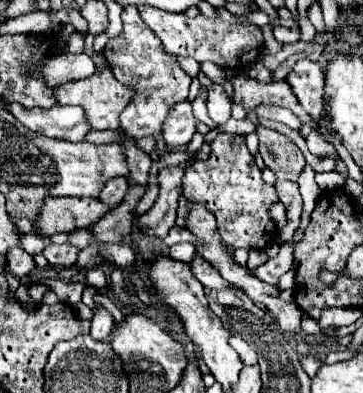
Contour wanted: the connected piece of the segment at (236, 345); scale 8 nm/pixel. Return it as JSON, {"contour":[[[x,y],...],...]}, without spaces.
{"contour":[[[231,335],[231,337],[229,337],[229,345],[239,353],[243,365],[255,365],[255,363],[257,363],[257,355],[255,355],[255,351],[253,351],[243,339]]]}

